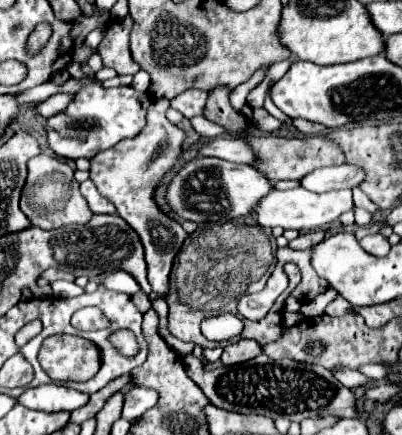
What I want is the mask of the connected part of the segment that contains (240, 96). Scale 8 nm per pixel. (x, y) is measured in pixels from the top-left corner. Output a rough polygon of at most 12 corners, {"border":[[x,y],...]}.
{"border":[[270,66],[260,68],[248,82],[230,92],[236,110],[246,104],[250,90],[262,82]]}

